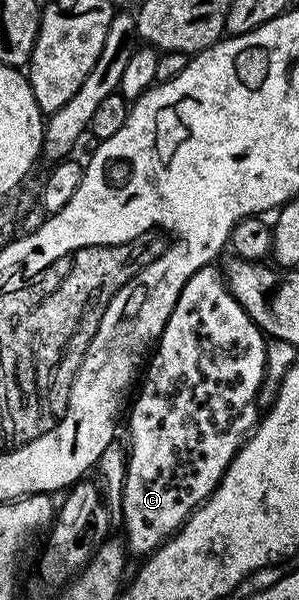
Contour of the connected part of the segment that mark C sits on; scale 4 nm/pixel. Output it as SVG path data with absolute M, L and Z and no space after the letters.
M206 267L187 279L161 332L161 340L148 358L139 392L132 398L128 410L129 445L120 520L125 523L123 540L132 556L134 553L137 559L147 558L180 532L185 521L215 491L231 459L235 459L256 429L259 413L252 405L258 400L261 380L265 378L266 340L261 328L249 318L225 284L220 268Z

